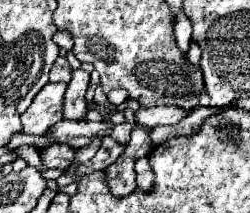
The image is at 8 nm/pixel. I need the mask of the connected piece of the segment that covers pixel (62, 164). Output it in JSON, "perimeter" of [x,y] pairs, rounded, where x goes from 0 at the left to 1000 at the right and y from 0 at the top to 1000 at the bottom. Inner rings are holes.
{"perimeter":[[[220,671],[196,681],[188,700],[164,700],[164,756],[180,784],[236,784],[236,793],[268,793],[284,784],[284,765],[300,756],[300,700],[252,671]]]}

